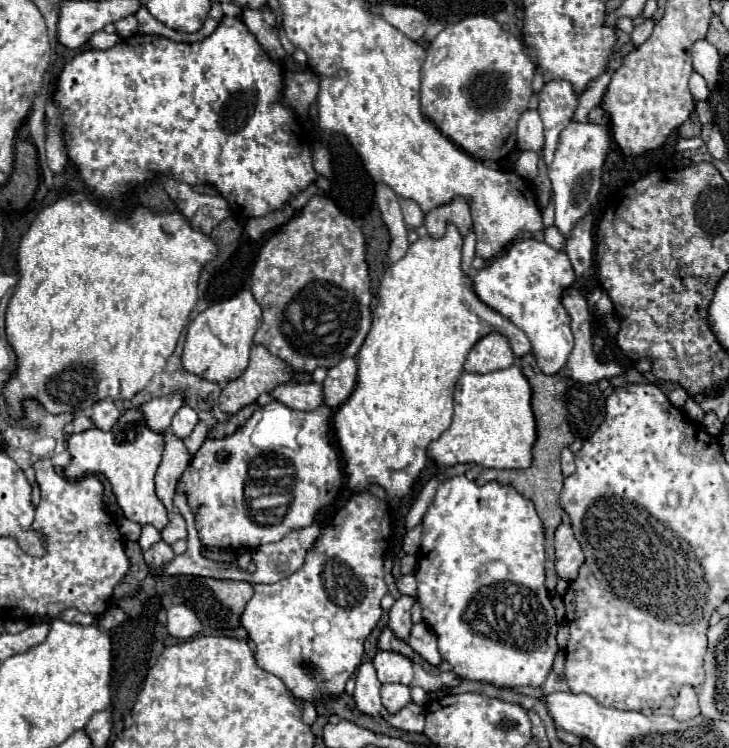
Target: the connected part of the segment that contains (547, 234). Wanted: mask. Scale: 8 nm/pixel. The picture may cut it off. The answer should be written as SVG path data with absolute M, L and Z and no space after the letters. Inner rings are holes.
M548 226L544 228L544 242L552 248L560 248L564 250L564 236L560 234L560 230L556 226Z

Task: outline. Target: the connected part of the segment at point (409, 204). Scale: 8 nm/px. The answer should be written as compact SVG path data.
M400 200L402 206L402 214L404 214L404 222L408 228L418 228L424 224L424 212L420 210L420 206L414 200Z

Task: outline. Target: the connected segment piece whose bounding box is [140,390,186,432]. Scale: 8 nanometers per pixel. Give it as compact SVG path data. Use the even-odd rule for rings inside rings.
M174 392L168 396L160 396L154 398L150 402L146 402L144 406L140 406L140 410L146 416L146 422L152 430L156 432L166 432L170 428L172 416L178 412L178 408L182 408L186 404L186 396L184 392Z

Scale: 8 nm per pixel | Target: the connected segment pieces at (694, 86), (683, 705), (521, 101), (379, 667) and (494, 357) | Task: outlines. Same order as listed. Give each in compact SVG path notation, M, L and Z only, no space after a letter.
M692 72L690 76L690 92L694 94L694 100L708 100L708 86L706 86L706 80L698 74L698 72Z
M684 686L676 698L676 704L672 708L672 716L676 720L690 720L700 714L698 708L698 694L692 686Z
M468 16L456 24L448 24L428 46L422 64L422 112L444 136L456 142L470 156L478 160L500 160L516 146L516 124L522 112L528 110L532 78L534 64L524 54L518 36L502 30L502 26L490 16Z
M378 650L374 656L374 668L378 672L378 680L382 684L398 682L398 684L410 684L412 682L412 660L398 654L398 652L384 652Z
M488 334L470 350L470 354L464 362L464 370L488 374L494 370L508 368L514 362L516 362L516 356L514 356L508 340L500 334Z

